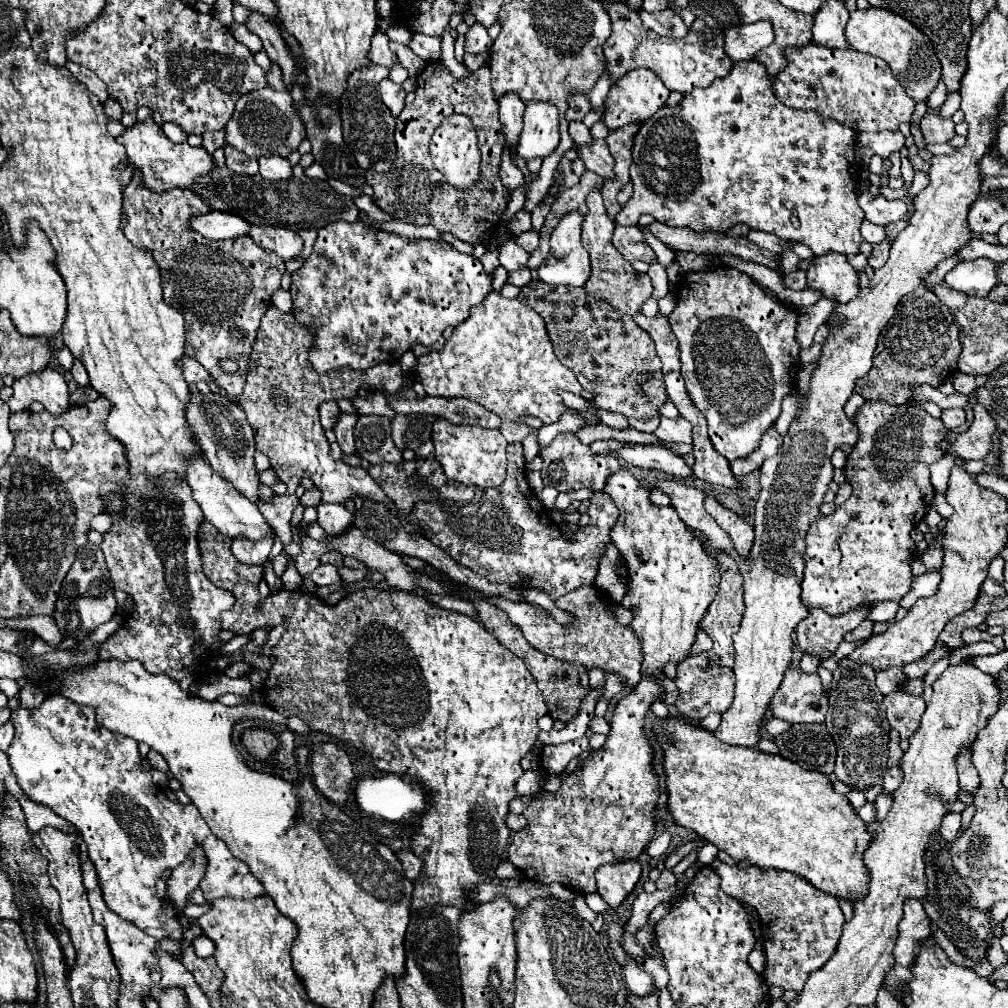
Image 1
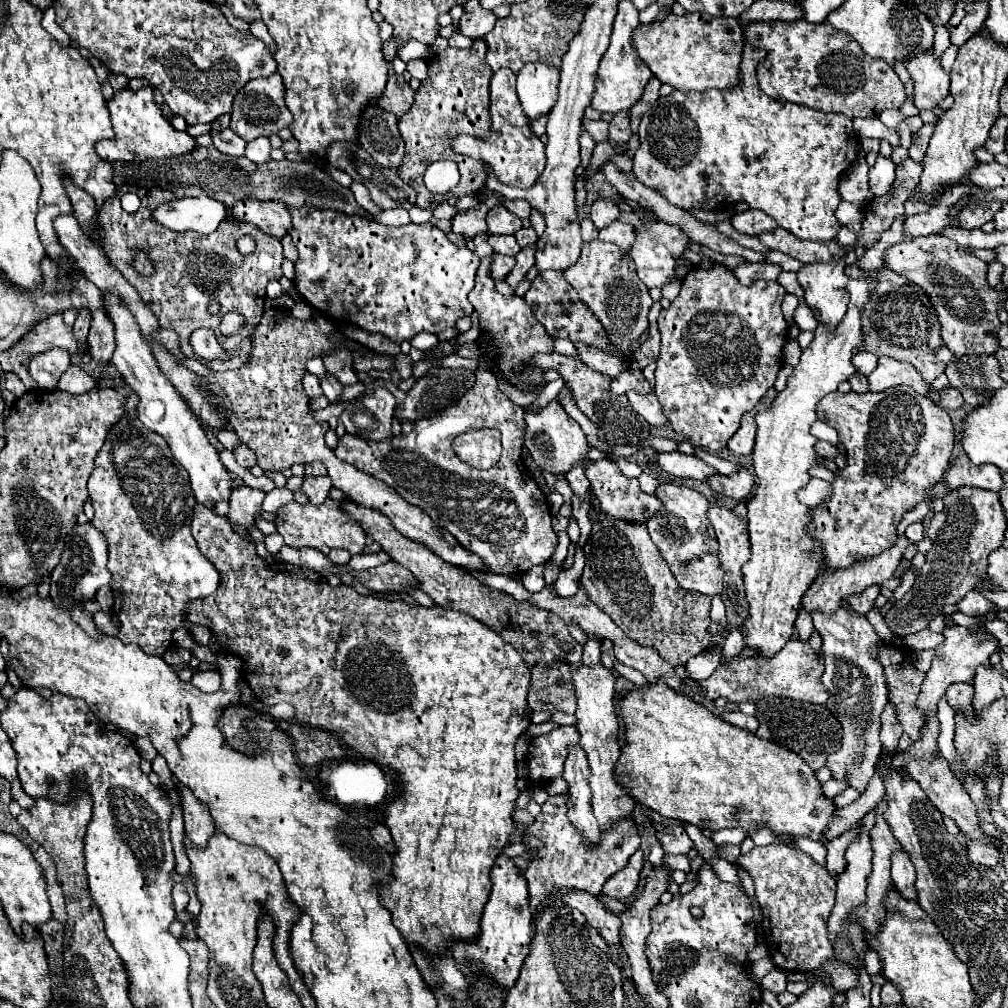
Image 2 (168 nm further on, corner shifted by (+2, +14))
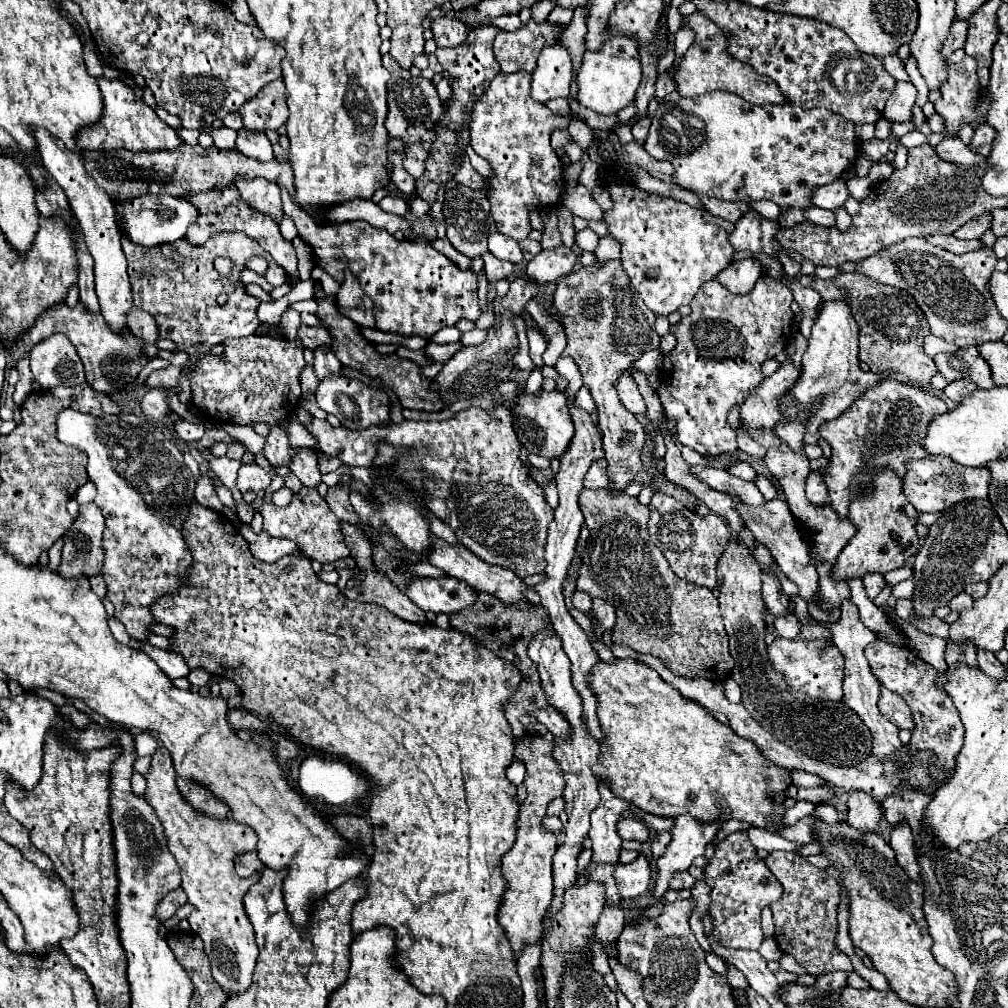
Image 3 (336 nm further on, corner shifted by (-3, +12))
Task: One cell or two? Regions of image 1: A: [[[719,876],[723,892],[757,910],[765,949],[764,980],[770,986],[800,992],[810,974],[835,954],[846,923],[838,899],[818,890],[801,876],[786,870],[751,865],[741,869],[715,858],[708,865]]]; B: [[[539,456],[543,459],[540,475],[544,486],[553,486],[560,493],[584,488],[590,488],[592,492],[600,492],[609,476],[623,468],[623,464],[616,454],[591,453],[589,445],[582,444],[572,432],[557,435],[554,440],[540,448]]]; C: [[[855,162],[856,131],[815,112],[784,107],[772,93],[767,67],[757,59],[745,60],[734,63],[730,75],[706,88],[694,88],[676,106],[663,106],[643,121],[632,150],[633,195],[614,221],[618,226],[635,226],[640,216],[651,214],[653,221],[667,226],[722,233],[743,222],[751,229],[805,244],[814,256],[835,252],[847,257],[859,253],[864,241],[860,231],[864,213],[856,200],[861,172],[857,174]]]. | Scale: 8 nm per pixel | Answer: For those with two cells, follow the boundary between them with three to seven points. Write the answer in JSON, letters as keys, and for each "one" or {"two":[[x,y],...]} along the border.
{"A":"one","B":"one","C":"one"}

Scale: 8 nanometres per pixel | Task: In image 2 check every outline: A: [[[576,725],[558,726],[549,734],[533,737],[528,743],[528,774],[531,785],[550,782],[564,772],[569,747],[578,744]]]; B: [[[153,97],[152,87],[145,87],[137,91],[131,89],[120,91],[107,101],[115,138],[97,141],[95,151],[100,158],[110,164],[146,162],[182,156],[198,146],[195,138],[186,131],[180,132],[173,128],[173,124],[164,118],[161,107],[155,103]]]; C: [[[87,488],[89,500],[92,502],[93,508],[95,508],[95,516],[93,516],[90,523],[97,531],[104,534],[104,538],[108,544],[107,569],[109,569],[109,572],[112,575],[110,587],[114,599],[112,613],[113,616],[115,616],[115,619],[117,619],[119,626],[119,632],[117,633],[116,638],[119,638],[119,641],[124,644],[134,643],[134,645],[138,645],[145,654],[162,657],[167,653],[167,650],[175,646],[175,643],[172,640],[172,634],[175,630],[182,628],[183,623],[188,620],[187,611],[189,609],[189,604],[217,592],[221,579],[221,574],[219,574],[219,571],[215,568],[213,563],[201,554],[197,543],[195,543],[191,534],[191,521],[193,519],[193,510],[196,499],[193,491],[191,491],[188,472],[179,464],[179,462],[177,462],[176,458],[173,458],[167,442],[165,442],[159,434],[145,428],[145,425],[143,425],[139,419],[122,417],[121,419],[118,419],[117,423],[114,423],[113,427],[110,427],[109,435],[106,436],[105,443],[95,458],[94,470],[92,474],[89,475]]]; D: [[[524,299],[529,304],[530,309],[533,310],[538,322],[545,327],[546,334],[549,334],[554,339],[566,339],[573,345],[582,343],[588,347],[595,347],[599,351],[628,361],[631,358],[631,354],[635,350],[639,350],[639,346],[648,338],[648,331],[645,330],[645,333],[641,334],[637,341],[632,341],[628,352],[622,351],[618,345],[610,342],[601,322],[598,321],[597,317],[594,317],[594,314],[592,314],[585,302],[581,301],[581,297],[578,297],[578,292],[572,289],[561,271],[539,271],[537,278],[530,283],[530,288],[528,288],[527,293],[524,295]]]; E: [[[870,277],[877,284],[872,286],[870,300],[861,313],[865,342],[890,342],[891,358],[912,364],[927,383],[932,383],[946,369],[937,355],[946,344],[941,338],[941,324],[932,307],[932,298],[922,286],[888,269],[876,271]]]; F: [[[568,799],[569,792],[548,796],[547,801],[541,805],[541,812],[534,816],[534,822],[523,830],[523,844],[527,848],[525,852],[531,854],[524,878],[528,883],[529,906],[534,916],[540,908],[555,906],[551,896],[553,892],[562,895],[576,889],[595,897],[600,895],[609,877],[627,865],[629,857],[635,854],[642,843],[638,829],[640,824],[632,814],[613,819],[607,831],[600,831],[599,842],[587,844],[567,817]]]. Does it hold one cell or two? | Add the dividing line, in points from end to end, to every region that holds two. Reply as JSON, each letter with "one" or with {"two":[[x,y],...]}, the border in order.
{"A":"one","B":"one","C":"one","D":"one","E":"one","F":"one"}

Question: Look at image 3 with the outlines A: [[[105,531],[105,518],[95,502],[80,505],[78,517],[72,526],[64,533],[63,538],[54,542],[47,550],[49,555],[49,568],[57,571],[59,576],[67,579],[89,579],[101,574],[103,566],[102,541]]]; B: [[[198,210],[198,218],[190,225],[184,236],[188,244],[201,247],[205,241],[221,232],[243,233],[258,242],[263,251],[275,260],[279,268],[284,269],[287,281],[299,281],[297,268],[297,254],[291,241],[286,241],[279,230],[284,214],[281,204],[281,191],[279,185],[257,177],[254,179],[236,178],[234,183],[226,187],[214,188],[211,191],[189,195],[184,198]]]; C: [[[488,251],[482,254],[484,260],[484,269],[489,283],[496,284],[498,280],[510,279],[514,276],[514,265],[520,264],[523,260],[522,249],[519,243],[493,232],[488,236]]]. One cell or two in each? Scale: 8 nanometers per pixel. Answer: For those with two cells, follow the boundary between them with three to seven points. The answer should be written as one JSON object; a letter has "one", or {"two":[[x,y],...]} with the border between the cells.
{"A":{"two":[[63,538],[60,554],[57,570]]},"B":{"two":[[234,183],[238,193],[247,203],[257,211],[268,214],[278,223]]},"C":{"two":[[488,251],[499,259],[506,259],[513,265]]}}

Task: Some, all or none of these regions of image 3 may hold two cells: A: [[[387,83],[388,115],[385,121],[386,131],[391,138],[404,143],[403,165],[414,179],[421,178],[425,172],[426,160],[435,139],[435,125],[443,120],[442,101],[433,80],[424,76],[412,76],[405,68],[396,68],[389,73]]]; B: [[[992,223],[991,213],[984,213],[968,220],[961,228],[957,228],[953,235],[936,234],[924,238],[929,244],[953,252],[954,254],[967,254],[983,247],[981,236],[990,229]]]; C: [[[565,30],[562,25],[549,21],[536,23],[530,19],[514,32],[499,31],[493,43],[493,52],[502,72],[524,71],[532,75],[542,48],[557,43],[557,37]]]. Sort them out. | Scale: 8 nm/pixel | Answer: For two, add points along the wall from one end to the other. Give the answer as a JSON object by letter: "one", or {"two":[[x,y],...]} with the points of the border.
{"A":"one","B":{"two":[[953,236],[960,239],[979,239]]},"C":"one"}

